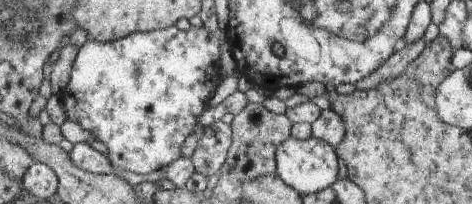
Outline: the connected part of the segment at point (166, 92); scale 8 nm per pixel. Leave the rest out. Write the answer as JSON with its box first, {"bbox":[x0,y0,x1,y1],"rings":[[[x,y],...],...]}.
{"bbox":[64,26,222,179],"rings":[[[171,26],[162,30],[153,30],[150,32],[135,32],[127,37],[117,39],[117,41],[103,43],[102,41],[91,40],[83,44],[78,51],[77,58],[70,73],[69,85],[65,92],[64,106],[69,121],[78,123],[83,129],[92,133],[96,139],[99,139],[107,147],[107,157],[115,166],[117,174],[131,177],[132,179],[140,179],[153,173],[158,169],[163,169],[172,161],[181,158],[181,149],[185,139],[191,135],[191,131],[195,129],[195,125],[199,123],[203,111],[207,109],[212,100],[215,90],[219,86],[222,75],[219,72],[219,59],[221,59],[221,43],[219,43],[218,35],[212,34],[205,26],[200,28],[191,27],[187,31],[182,31],[179,27]]]}

